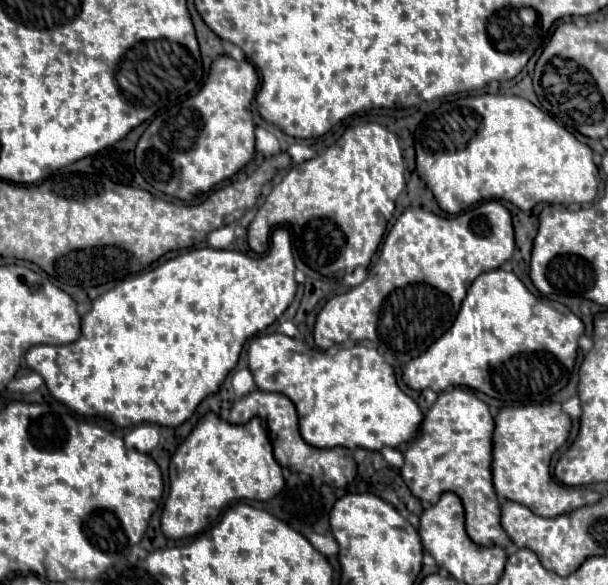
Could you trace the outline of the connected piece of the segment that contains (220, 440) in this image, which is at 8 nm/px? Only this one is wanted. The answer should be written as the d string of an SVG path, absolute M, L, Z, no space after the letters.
M209 412L171 458L169 493L161 516L162 532L173 540L201 534L219 520L231 502L265 502L275 498L283 486L283 472L273 458L267 424L261 418L251 418L245 426L233 426Z

